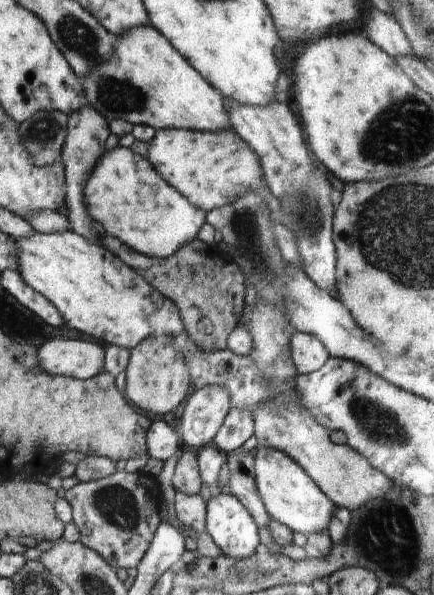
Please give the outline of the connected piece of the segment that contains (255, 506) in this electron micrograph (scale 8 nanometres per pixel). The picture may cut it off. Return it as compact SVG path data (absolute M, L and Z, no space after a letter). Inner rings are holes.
M240 449L227 454L230 471L226 490L233 494L253 516L259 528L269 526L271 521L254 482L255 449L243 453Z

